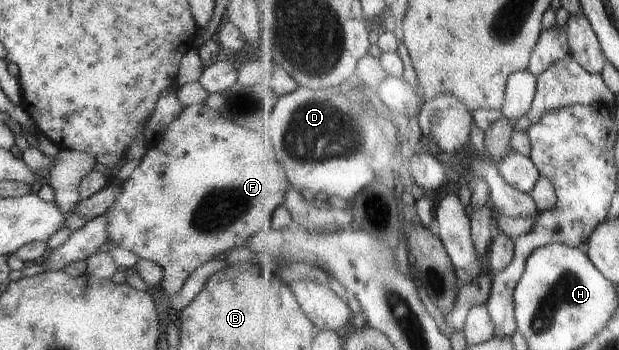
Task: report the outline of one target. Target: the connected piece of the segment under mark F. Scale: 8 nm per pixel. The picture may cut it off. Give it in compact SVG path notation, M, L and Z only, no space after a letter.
M204 103L182 107L177 114L177 118L173 118L171 122L165 126L163 134L161 134L159 138L155 138L148 146L141 161L135 166L129 178L123 180L121 190L117 192L113 204L109 204L109 208L101 214L101 216L107 218L107 222L105 222L105 232L108 235L108 244L116 245L133 252L138 260L146 259L161 266L162 280L160 281L160 285L163 291L165 291L169 297L177 294L183 287L185 278L187 278L193 270L201 266L201 264L214 258L224 256L231 248L234 248L234 246L244 245L245 240L247 240L251 234L257 232L257 230L273 229L275 210L285 205L286 196L293 187L289 178L287 178L286 169L283 167L283 164L277 160L277 150L271 138L271 134L269 134L269 138L263 138L262 133L257 133L255 130L233 124L230 120L221 117L216 111L209 110Z

